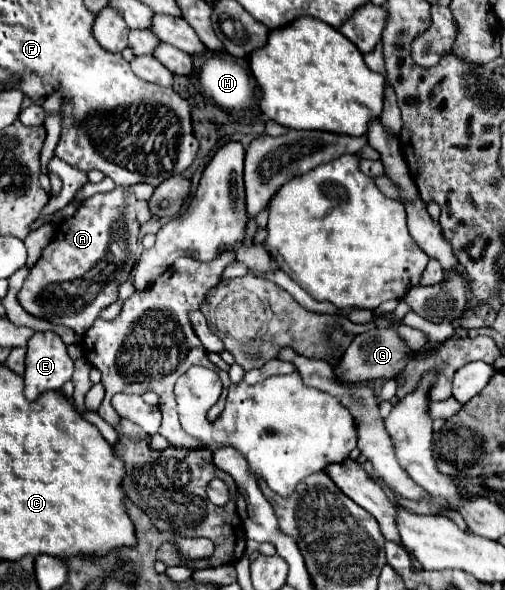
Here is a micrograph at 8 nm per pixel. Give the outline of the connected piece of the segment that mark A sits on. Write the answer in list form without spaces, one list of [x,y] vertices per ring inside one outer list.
[[[115,187],[111,193],[97,193],[89,197],[71,219],[63,221],[61,223],[63,227],[59,229],[59,237],[55,237],[47,245],[41,259],[27,275],[23,289],[19,291],[21,307],[35,317],[51,321],[55,325],[71,327],[75,333],[83,335],[91,327],[91,323],[99,317],[99,311],[117,301],[119,285],[129,279],[131,267],[135,267],[135,261],[139,261],[139,253],[137,253],[139,221],[135,219],[135,211],[133,211],[135,201],[137,199],[133,197],[131,189]]]

